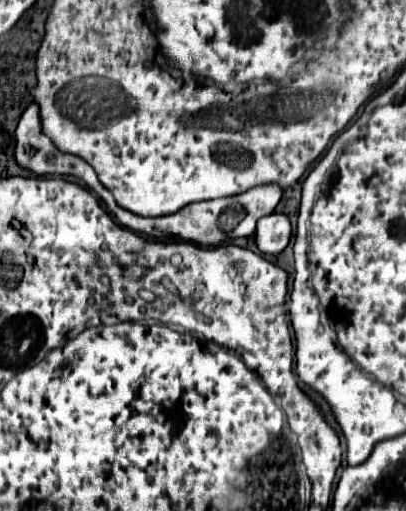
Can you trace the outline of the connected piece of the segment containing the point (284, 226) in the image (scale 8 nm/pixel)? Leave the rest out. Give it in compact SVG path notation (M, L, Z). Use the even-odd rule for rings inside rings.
M272 213L258 221L256 245L262 253L278 255L286 249L292 235L290 219L284 213Z

